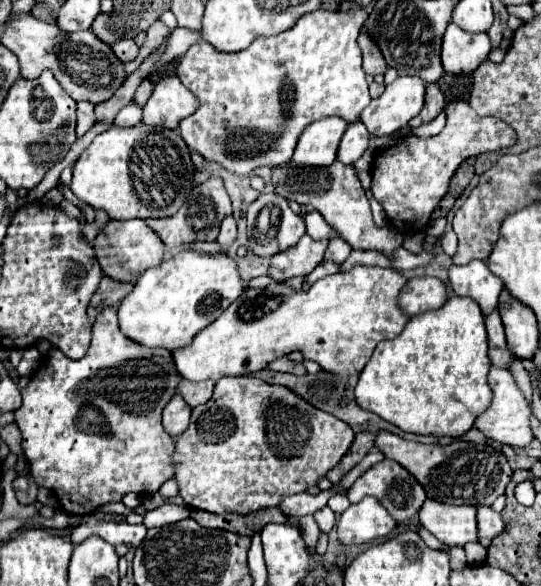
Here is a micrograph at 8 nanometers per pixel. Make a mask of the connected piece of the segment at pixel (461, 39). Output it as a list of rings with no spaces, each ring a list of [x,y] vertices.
[[[449,23],[443,37],[443,69],[453,75],[473,73],[481,61],[493,51],[491,39],[487,33],[467,33],[455,23]]]

